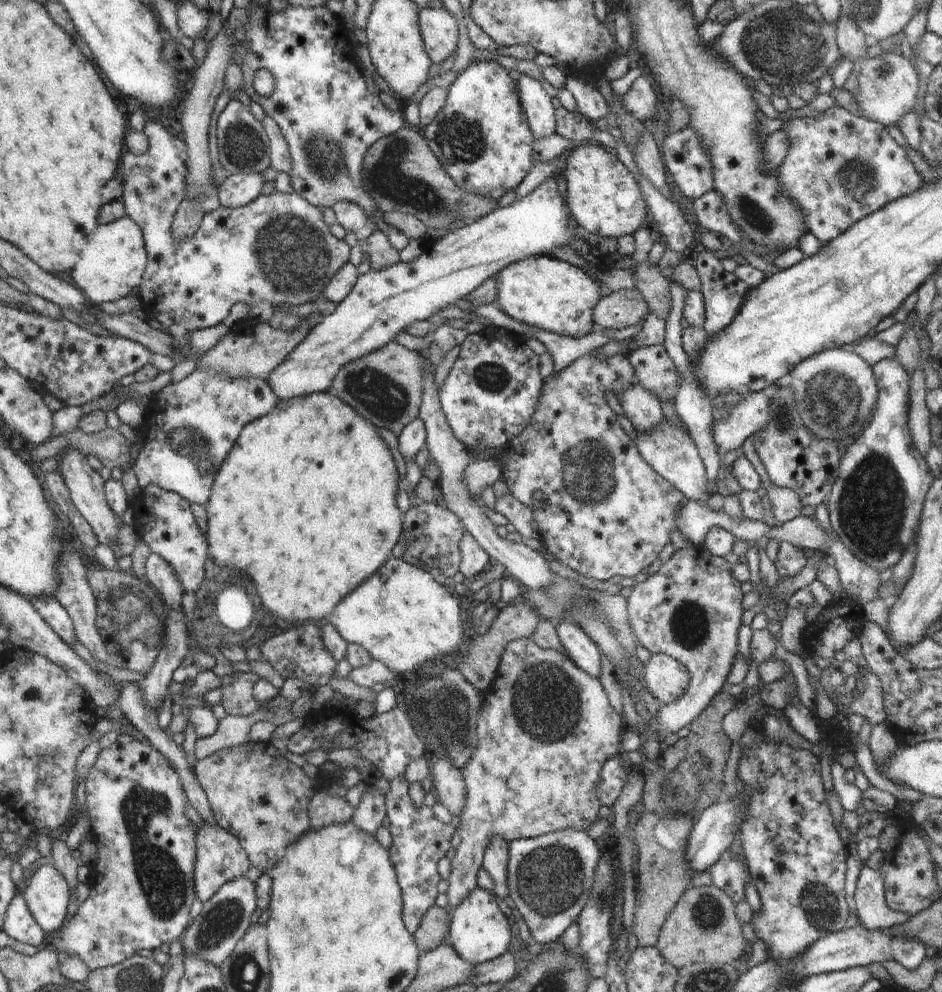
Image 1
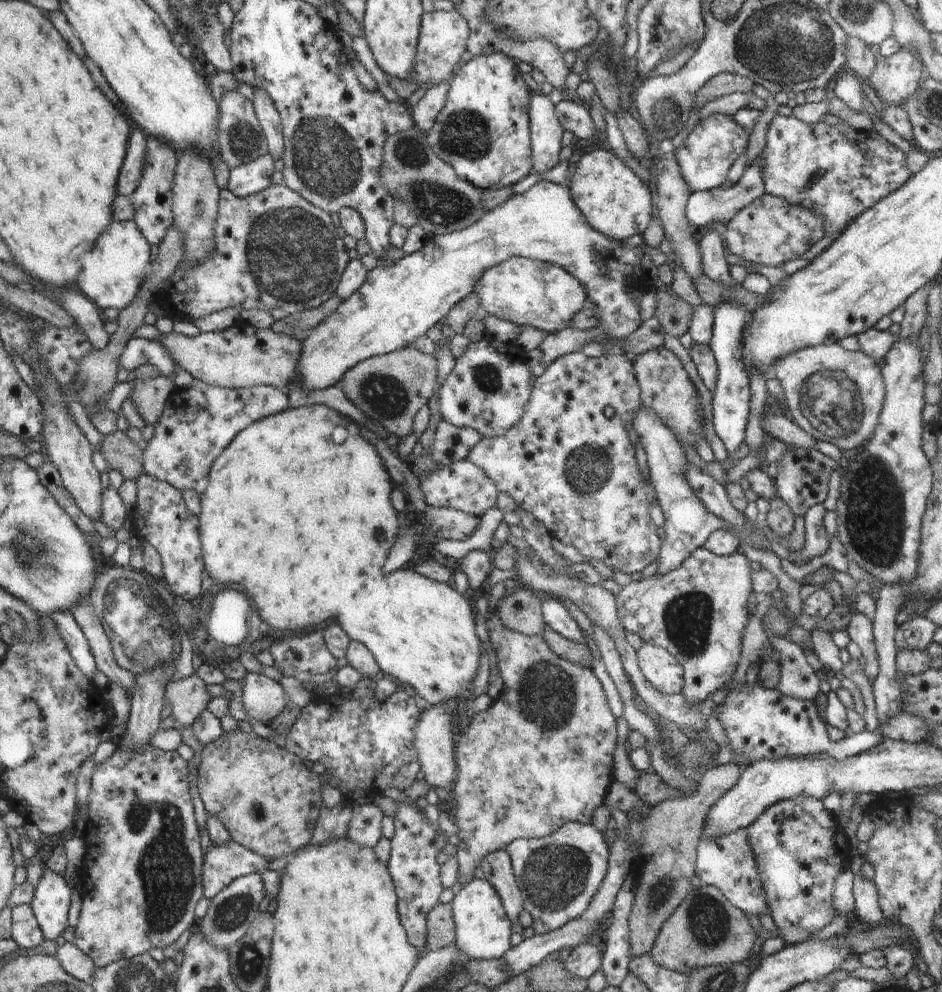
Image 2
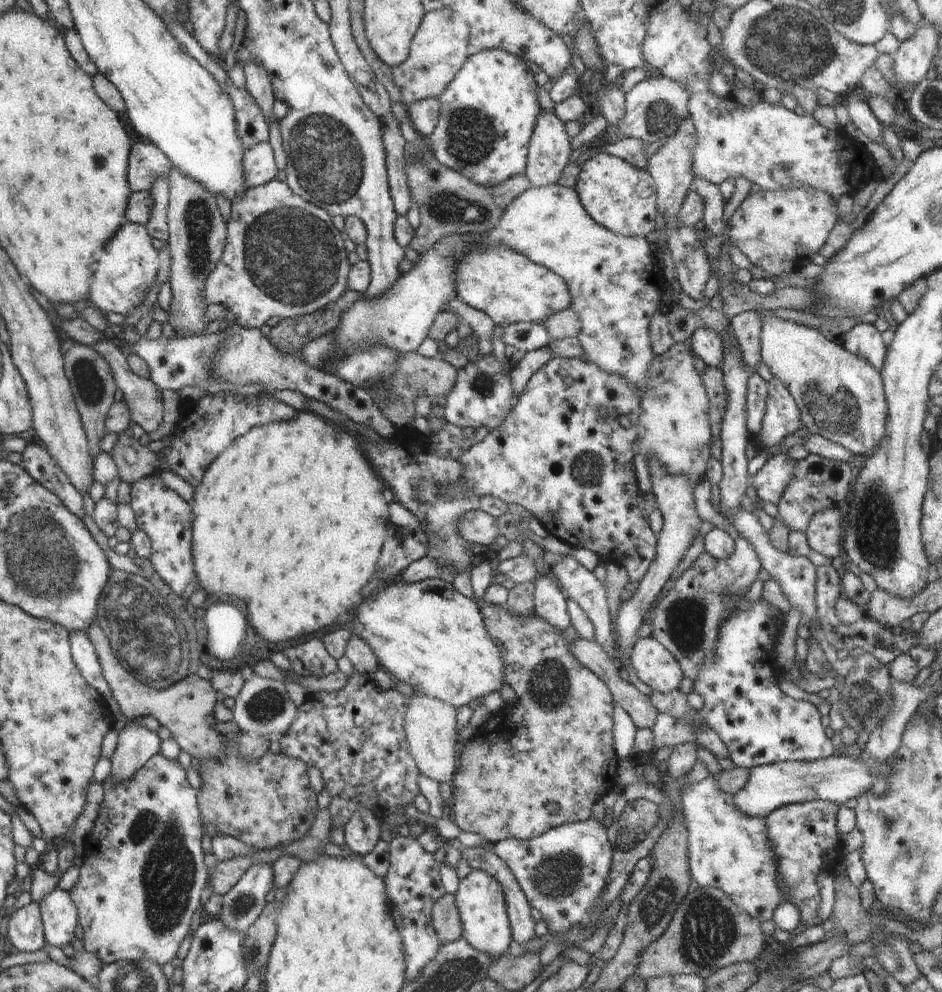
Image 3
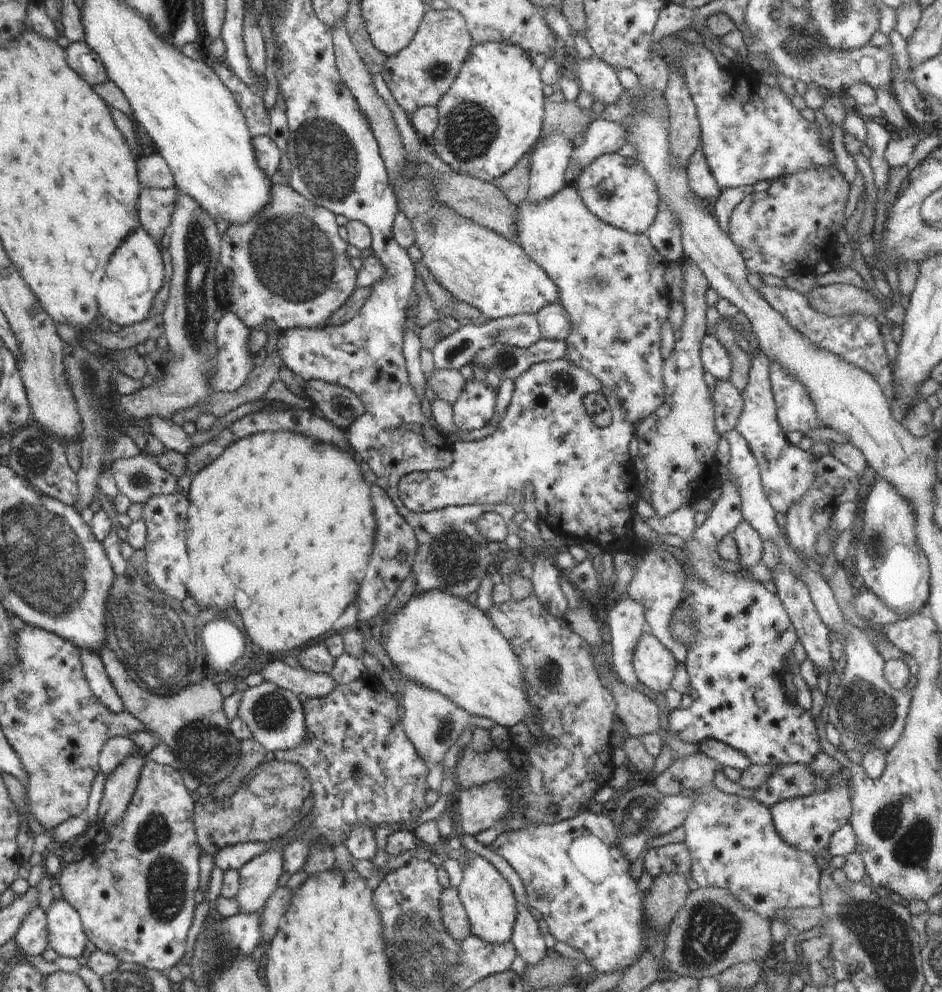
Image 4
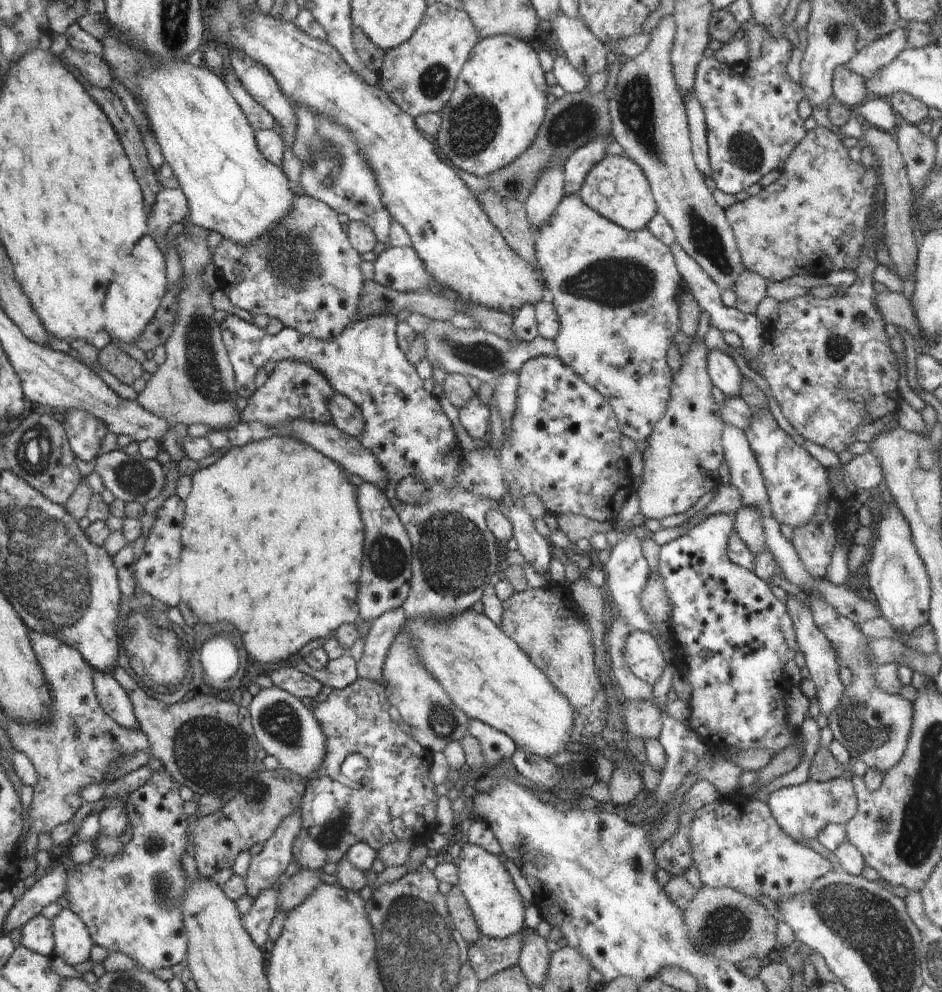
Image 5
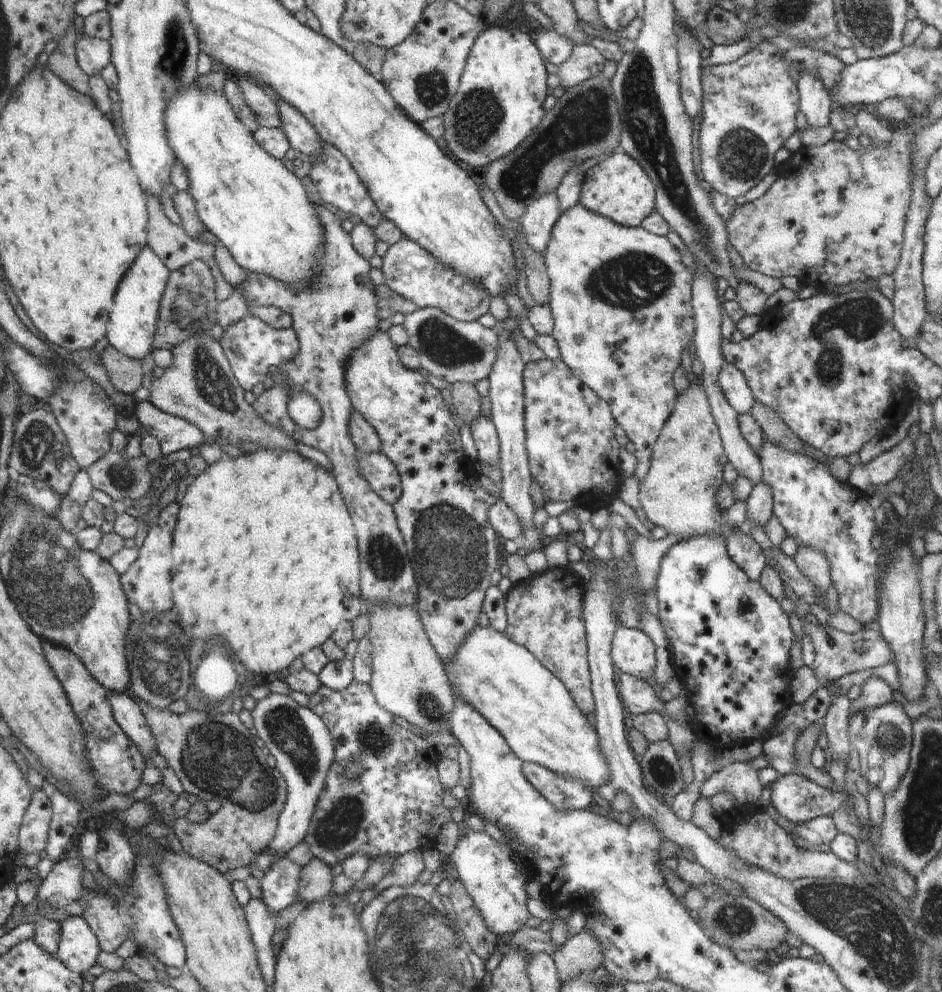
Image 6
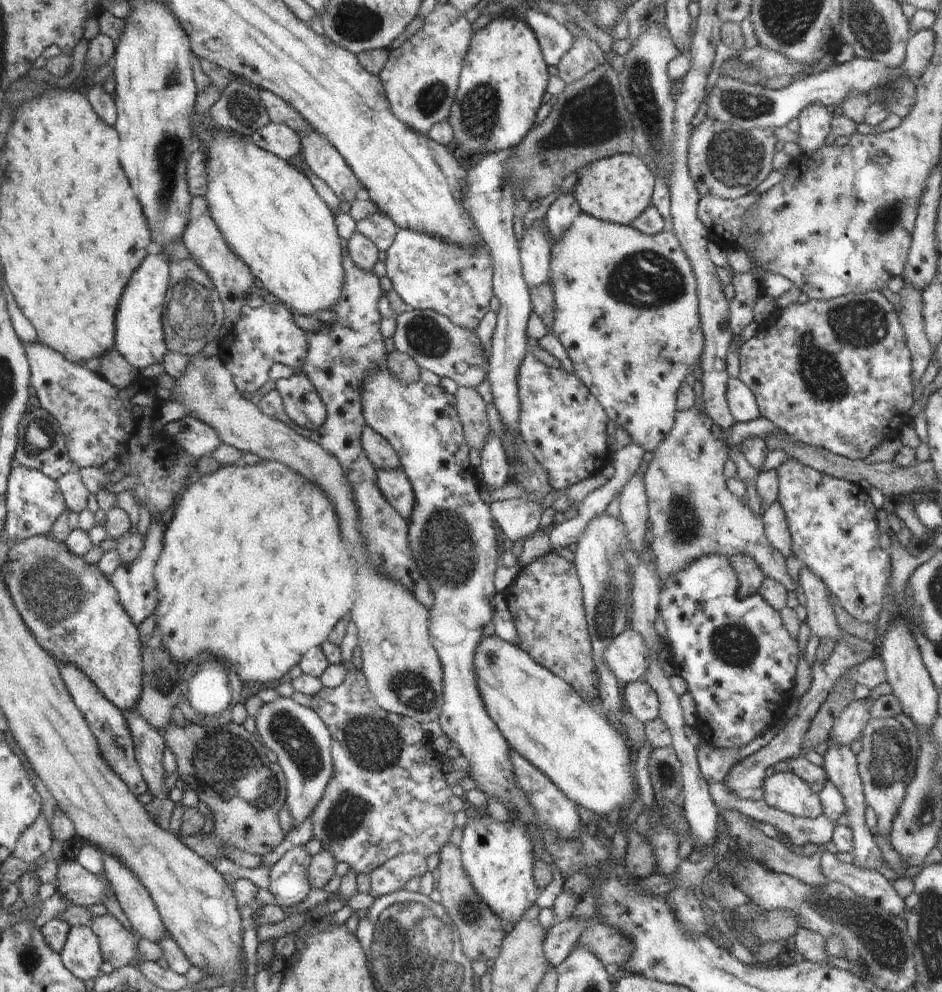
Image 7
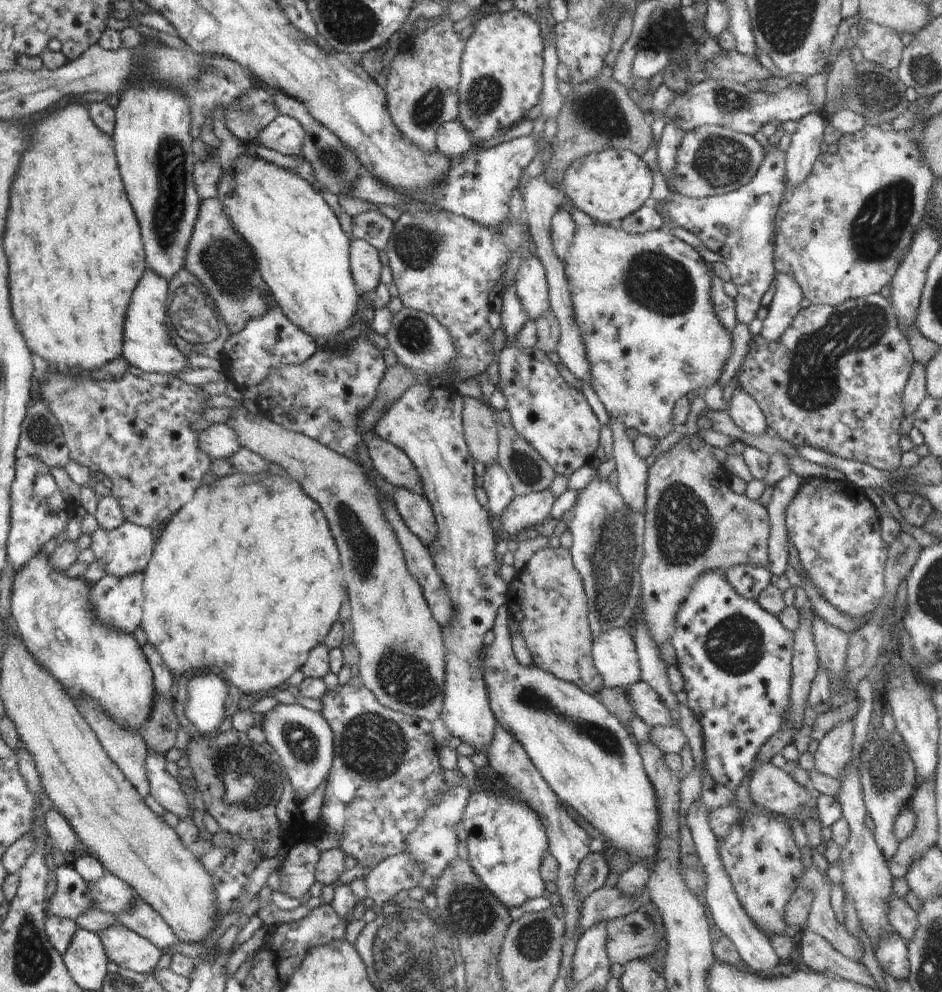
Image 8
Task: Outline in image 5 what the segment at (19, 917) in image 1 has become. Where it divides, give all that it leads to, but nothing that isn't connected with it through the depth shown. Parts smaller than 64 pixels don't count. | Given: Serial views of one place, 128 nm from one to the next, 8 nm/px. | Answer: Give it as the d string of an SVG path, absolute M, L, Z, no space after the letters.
M43 915L31 918L21 929L22 946L36 954L51 958L54 955L52 921Z

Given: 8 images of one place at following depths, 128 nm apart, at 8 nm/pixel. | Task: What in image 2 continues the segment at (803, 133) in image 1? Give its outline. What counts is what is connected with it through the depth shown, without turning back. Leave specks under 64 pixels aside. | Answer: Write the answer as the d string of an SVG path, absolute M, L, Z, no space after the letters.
M779 114L770 122L766 132L766 145L758 158L762 160L765 193L820 214L824 218L824 237L830 238L840 235L860 214L893 194L911 176L906 168L903 152L887 144L874 130L859 131L846 124L807 124L794 116L786 118Z

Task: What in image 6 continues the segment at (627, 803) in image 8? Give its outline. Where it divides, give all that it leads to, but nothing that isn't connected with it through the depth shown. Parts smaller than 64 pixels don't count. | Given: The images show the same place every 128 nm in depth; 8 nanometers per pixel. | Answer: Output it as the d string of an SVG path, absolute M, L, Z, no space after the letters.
M476 625L471 630L471 633L465 636L464 642L456 649L455 655L452 655L452 658L448 659L447 663L443 662L443 665L453 696L468 703L476 712L479 712L507 740L512 752L520 760L538 763L548 767L552 772L558 773L559 775L568 775L573 779L580 779L589 786L591 792L597 792L598 786L608 784L606 781L608 779L610 780L611 774L608 763L601 755L596 730L593 730L588 723L588 719L578 710L572 695L566 690L566 687L547 668L544 668L544 665L527 648L512 642L504 633L498 632L490 625L485 627Z

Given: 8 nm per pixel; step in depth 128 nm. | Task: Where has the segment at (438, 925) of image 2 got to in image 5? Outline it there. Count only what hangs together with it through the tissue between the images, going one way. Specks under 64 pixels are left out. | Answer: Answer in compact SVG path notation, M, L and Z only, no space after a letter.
M457 885L452 886L445 896L445 903L452 919L452 924L466 943L472 944L481 938L481 930L478 928L474 915Z

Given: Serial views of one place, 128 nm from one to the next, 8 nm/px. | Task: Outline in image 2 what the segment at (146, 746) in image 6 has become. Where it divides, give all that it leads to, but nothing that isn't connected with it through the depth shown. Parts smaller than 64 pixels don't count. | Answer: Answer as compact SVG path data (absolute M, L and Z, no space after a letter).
M58 610L58 612L52 612L48 615L48 618L54 622L58 634L62 636L62 640L64 640L66 648L68 648L68 652L70 652L78 669L88 680L94 681L94 675L98 671L96 660L90 652L86 636L78 627L74 616L70 612Z

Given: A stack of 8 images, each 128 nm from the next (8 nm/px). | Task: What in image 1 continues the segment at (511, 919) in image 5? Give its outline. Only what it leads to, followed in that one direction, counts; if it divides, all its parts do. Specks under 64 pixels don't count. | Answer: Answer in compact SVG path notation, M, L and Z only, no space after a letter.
M474 888L452 912L448 944L466 962L478 966L503 956L509 950L512 943L511 926L500 910L493 892Z

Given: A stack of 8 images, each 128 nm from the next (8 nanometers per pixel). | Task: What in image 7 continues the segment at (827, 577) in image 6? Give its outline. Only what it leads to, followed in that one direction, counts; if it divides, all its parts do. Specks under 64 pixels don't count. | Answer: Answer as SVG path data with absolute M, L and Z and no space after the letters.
M804 564L800 567L798 581L806 597L806 624L818 638L830 638L837 644L844 631L838 627L834 617L828 587Z

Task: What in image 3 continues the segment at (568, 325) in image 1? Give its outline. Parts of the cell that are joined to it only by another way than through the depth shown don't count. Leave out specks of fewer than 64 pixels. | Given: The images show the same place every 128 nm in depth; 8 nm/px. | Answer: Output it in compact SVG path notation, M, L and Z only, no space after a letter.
M472 244L456 270L456 297L468 306L486 313L494 325L516 322L544 325L548 316L570 307L570 294L560 276L506 246Z

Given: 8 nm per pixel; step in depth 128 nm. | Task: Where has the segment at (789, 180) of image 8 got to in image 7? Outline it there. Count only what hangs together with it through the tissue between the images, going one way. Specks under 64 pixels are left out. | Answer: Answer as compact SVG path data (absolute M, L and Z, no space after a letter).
M812 103L799 114L800 153L810 156L815 150L825 145L824 140L831 132L833 110L823 104Z

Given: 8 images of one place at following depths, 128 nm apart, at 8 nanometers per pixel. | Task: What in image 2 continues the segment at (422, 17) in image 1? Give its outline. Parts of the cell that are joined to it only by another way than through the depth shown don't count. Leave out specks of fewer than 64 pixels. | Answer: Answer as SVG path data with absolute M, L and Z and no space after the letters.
M456 10L424 13L421 18L418 44L416 44L414 70L408 76L408 80L414 82L420 89L423 84L432 83L431 86L436 86L452 78L455 66L467 51L469 34L468 22Z

